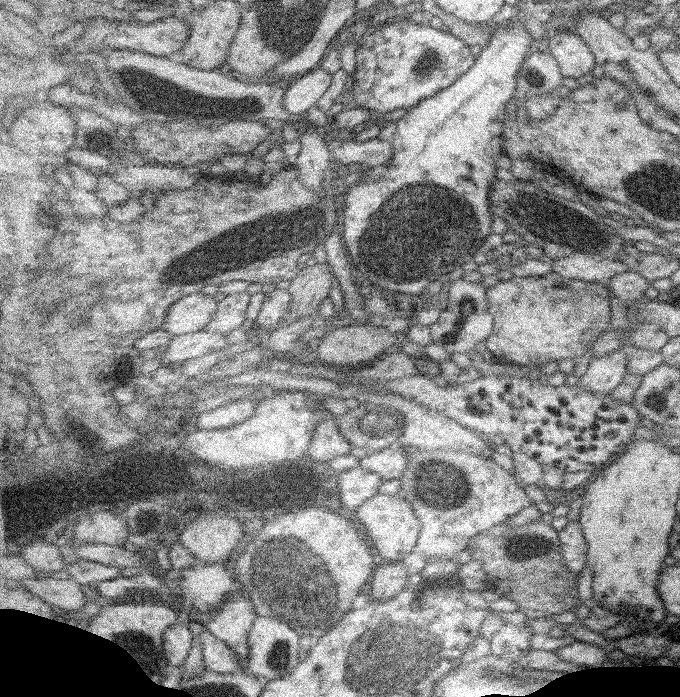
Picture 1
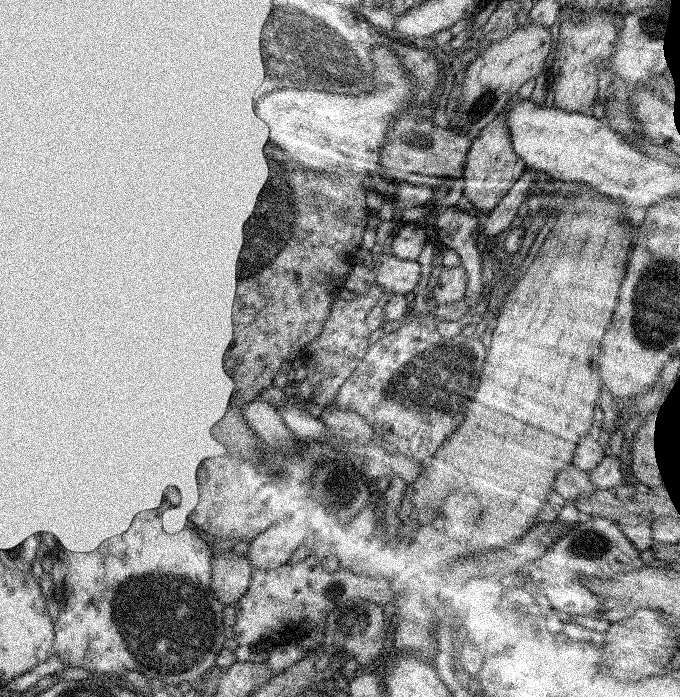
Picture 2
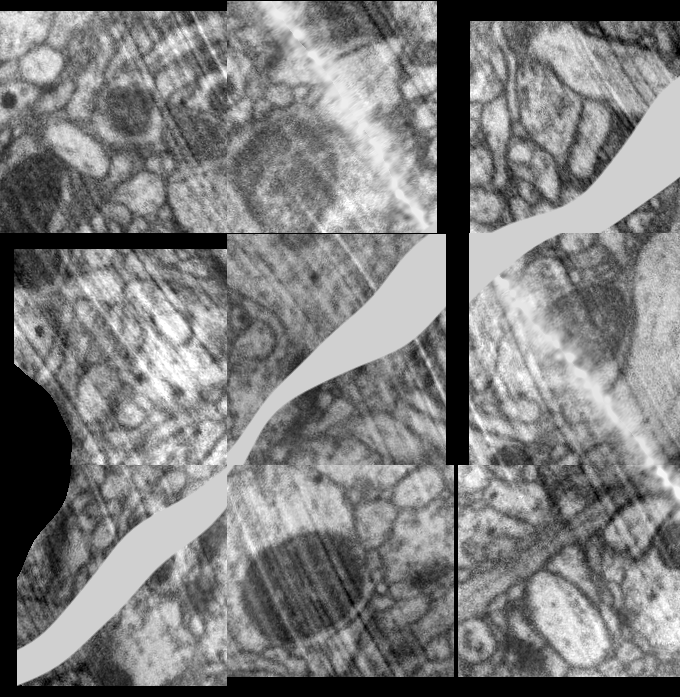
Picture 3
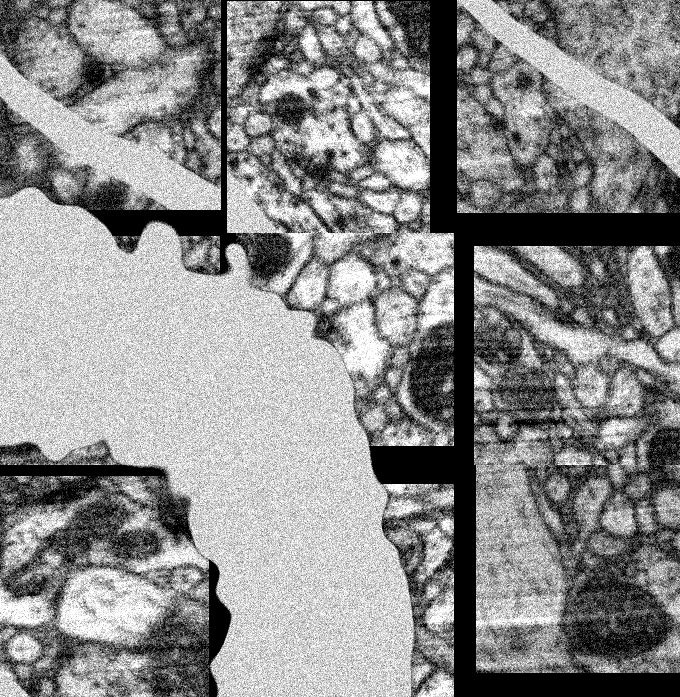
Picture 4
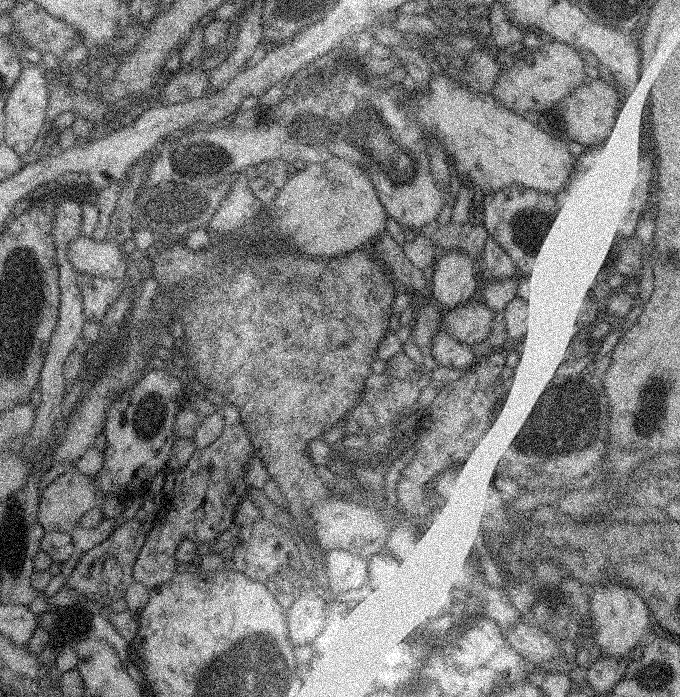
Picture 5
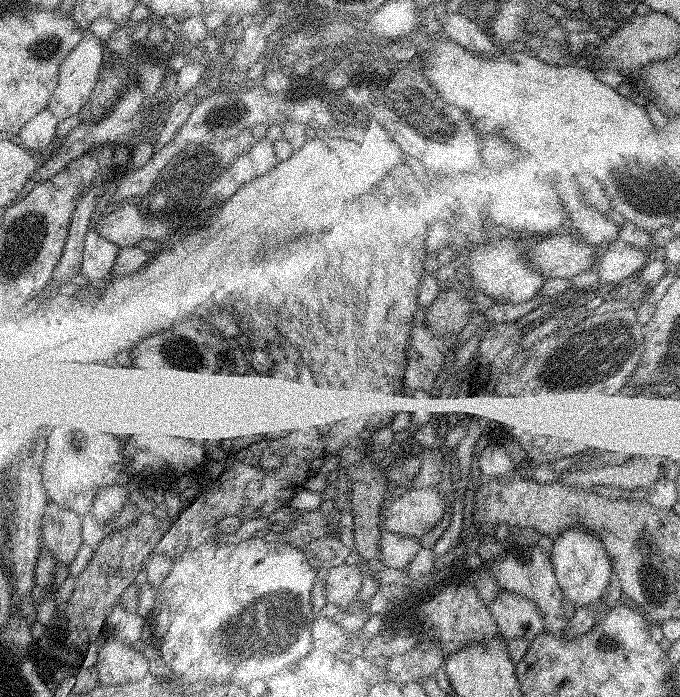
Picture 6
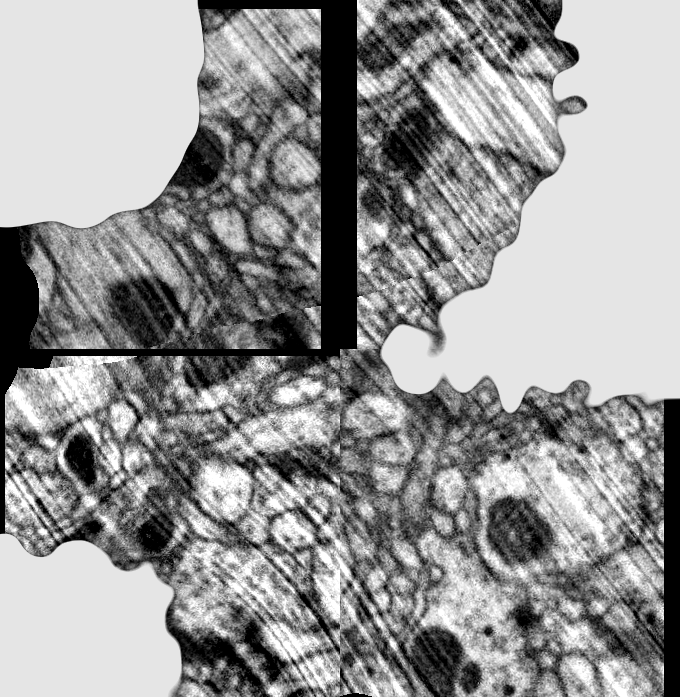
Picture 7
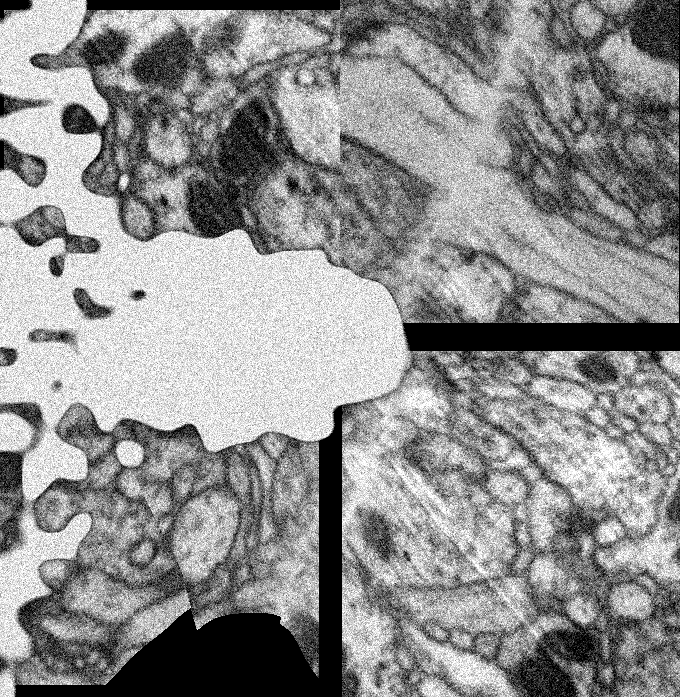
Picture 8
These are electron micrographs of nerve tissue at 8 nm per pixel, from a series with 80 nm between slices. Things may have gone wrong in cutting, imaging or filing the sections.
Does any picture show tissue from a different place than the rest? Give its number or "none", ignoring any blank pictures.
1

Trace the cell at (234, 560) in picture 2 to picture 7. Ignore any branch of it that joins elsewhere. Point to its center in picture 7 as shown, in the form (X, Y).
(447, 491)

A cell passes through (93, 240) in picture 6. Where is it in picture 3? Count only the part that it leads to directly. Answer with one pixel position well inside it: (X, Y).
(141, 195)

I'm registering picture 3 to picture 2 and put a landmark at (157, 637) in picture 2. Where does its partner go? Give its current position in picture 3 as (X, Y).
(290, 603)

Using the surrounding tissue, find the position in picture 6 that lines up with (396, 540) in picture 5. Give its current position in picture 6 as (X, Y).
(441, 522)

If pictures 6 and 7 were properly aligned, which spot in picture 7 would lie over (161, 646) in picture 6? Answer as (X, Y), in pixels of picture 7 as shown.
(639, 519)

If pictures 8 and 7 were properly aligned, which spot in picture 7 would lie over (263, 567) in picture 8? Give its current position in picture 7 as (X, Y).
(385, 599)

